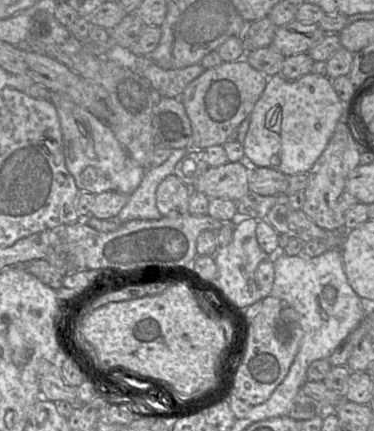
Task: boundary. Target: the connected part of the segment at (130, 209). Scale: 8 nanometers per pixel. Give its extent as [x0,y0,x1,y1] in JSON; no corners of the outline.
[108,149,188,226]

